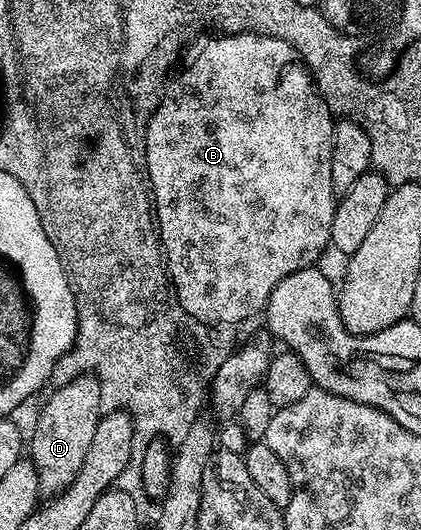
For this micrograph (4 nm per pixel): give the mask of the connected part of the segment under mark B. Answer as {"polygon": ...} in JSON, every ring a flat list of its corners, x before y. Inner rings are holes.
{"polygon":[[239,31,237,35,220,33,212,38,216,39,202,44,200,52,169,78,164,94,160,96,160,104,154,109,146,129,146,165,160,245,164,248,168,277,180,302,180,311,187,318,189,315,204,323,200,325,240,325,243,319,251,315,259,316,263,312,274,289,280,286,283,279,290,277,290,273,300,267,313,266,317,262,316,258,324,250,329,250,338,202,334,185,330,181,334,116,312,82,308,68,300,62,300,55,286,41,269,35,256,35,252,31]]}

